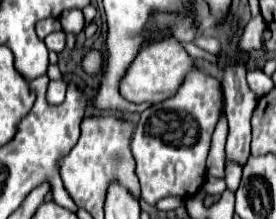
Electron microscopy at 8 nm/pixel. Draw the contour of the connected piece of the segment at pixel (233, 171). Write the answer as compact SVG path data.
M227 161L227 169L225 169L225 183L227 183L227 189L229 189L229 191L237 191L239 181L241 181L241 169L239 169L239 165Z

